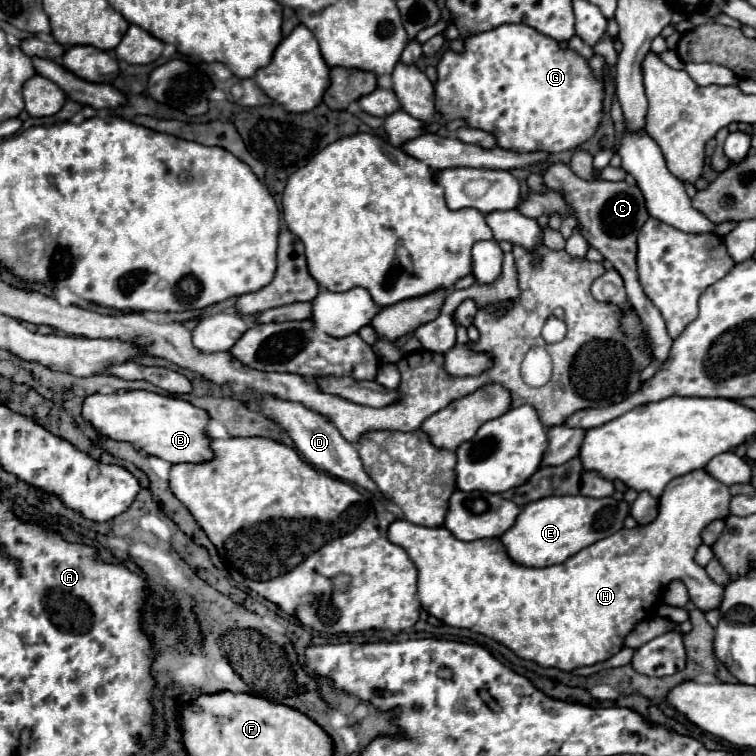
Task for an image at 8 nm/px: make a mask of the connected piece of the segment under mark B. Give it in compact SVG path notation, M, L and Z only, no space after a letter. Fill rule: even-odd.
M145 390L117 392L111 396L93 394L85 398L83 418L91 422L93 428L103 436L131 442L133 446L141 446L141 450L145 450L147 454L159 456L173 464L203 464L213 458L211 438L207 436L209 414L193 406L191 402L175 396L161 396Z

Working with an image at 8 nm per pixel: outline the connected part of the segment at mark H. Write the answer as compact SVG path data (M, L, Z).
M693 470L689 474L683 474L683 476L677 476L673 478L664 489L662 496L659 499L658 515L657 520L653 520L651 524L645 524L645 526L635 526L633 530L629 528L621 528L617 534L609 536L609 538L603 538L599 542L595 542L593 546L587 546L585 550L577 552L575 556L567 558L565 562L561 564L553 564L553 566L545 566L545 568L529 568L529 566L521 566L521 564L515 564L505 546L501 544L499 538L483 538L483 540L473 540L473 542L463 542L463 540L457 540L447 528L425 528L425 526L417 526L417 524L411 524L407 520L395 520L391 526L389 526L389 534L387 538L401 546L409 558L413 560L413 564L417 566L419 570L419 600L421 600L421 606L433 614L435 618L439 618L441 622L449 624L449 626L457 626L457 628L467 628L467 630L473 630L473 632L479 632L479 634L485 634L497 642L501 642L503 646L511 648L517 656L525 658L525 660L533 660L541 666L551 666L551 668L559 668L559 670L565 670L565 672L571 672L575 668L581 668L581 666L593 666L593 664L599 664L599 662L605 662L609 660L611 656L615 656L621 648L623 648L623 640L625 636L635 628L637 622L641 620L647 620L649 614L653 614L653 604L657 606L657 598L659 594L663 594L665 586L673 580L681 580L685 586L687 586L687 592L689 592L689 598L691 602L703 610L703 612L709 612L709 610L715 610L721 606L723 602L723 590L725 586L721 584L715 584L707 574L705 570L695 564L693 556L695 556L695 550L699 548L701 544L701 530L717 520L717 518L727 518L729 516L729 500L731 500L731 494L729 494L729 488L725 484L721 484L719 480L715 480L707 470Z

